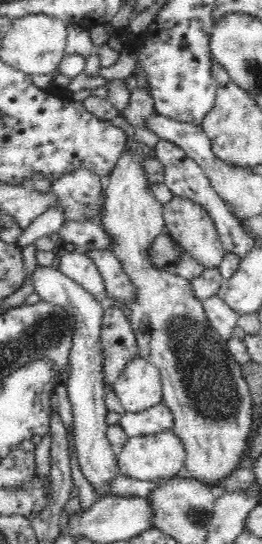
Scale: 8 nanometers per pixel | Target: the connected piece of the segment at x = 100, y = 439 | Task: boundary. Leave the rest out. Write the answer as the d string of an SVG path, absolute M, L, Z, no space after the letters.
M37 266L33 272L33 288L42 301L63 308L71 318L75 319L75 332L68 361L69 377L67 393L73 410L73 445L76 449L78 463L87 481L93 486L99 498L109 496L108 487L116 475L118 468L118 452L112 449L106 438L109 425L106 423L108 410L105 406L105 384L103 384L104 348L101 331L104 310L101 303L93 295L81 288L73 279L55 269L55 267Z

